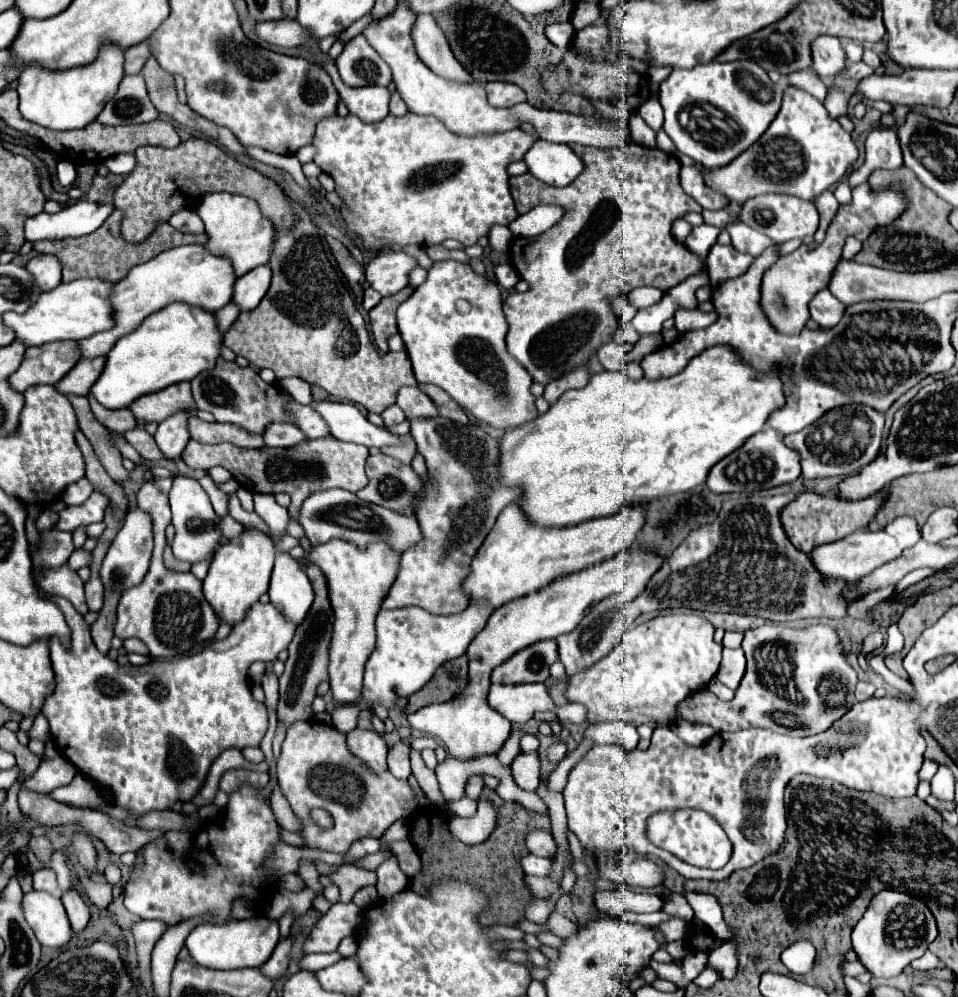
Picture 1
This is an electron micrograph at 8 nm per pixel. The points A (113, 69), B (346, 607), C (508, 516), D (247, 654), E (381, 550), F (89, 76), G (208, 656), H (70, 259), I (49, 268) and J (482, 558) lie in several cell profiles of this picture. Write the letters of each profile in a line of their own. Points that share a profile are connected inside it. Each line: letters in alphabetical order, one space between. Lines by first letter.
A F
B E
C J
D G
H
I

